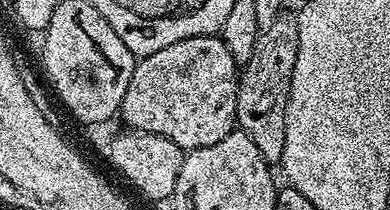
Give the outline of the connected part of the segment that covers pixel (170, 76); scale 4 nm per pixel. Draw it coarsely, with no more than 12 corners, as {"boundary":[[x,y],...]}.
{"boundary":[[223,39],[137,62],[118,115],[190,152],[237,126]]}

